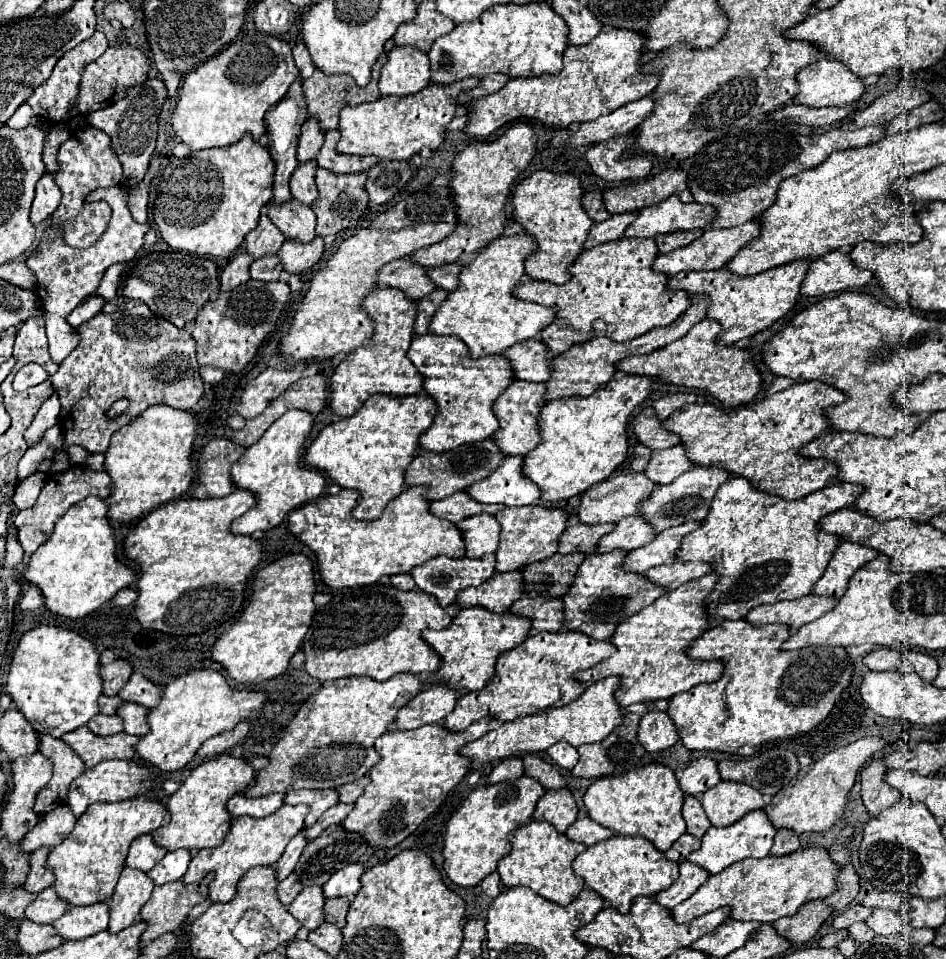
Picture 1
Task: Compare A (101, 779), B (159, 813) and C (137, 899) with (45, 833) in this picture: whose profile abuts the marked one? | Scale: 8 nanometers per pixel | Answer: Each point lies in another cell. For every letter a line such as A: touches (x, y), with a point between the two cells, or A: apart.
A: touches (71, 810)
B: touches (65, 836)
C: apart

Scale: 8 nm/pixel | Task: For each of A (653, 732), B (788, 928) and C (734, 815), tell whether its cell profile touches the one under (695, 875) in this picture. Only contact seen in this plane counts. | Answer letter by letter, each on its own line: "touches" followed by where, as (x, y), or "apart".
A: apart
B: apart
C: apart

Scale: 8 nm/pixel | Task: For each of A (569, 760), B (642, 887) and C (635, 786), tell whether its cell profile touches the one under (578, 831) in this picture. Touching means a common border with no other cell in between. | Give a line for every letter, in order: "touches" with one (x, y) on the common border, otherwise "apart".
A: apart
B: touches (601, 840)
C: touches (601, 824)

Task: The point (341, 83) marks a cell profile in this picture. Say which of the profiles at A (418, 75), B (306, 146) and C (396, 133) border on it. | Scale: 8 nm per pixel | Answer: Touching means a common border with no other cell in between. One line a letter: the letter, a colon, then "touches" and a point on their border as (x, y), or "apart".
A: touches (379, 75)
B: touches (319, 122)
C: touches (353, 105)

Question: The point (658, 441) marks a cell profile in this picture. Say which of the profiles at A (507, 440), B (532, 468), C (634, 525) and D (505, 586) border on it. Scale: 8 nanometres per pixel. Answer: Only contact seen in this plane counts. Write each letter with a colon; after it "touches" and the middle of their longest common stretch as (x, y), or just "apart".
A: apart
B: touches (632, 415)
C: apart
D: apart

